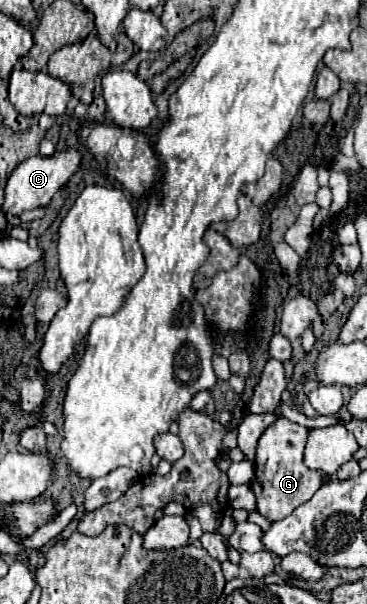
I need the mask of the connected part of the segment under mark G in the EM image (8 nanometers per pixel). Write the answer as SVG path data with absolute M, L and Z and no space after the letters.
M279 417L259 439L257 457L255 457L255 479L251 489L257 497L257 511L273 521L285 519L295 507L309 501L315 491L327 483L327 475L323 471L311 471L303 463L303 449L307 443L309 429L301 427L285 417Z

